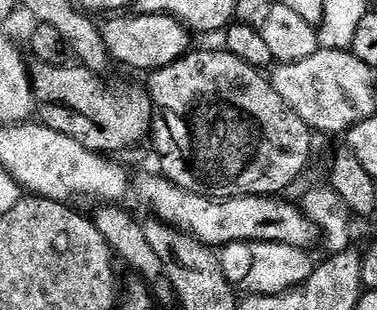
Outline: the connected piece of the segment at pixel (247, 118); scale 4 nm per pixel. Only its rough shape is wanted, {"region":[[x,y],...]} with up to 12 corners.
{"region":[[192,49],[151,72],[159,174],[276,197],[314,135],[257,68]]}

